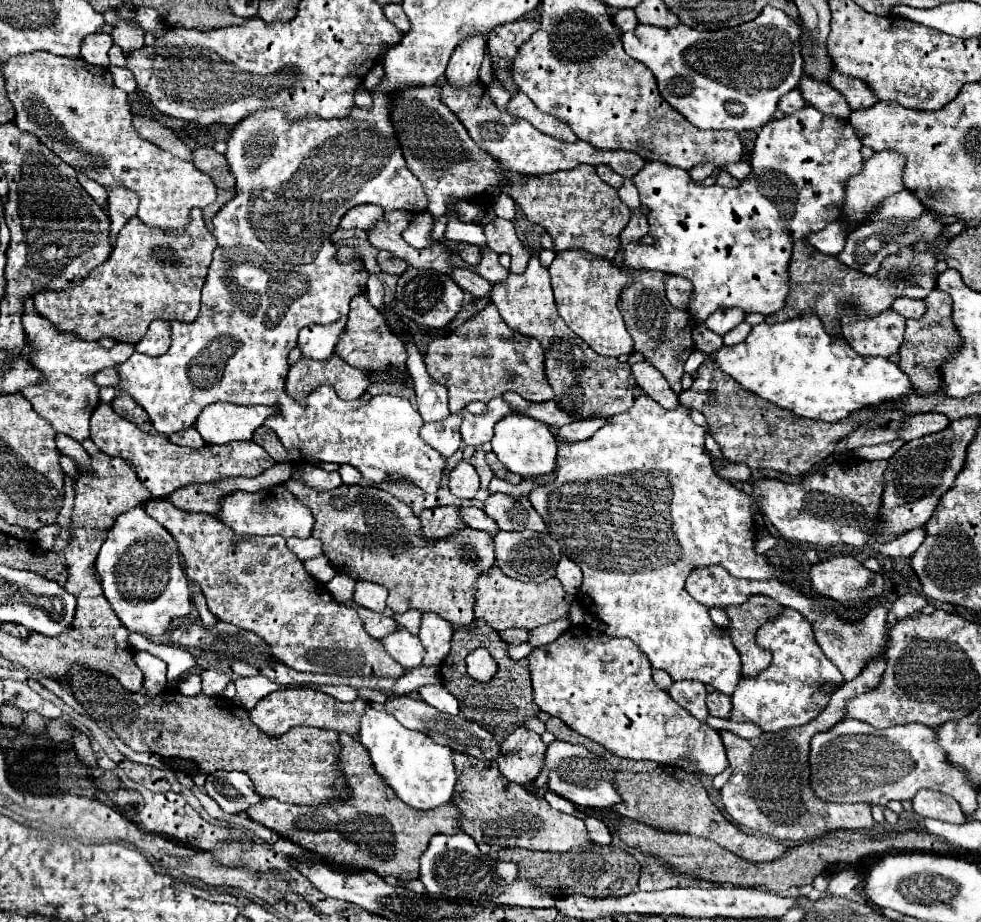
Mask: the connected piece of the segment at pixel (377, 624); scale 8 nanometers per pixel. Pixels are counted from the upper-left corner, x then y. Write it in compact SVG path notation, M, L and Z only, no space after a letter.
M354 599L346 601L344 605L348 605L348 607L352 607L354 611L358 611L360 619L364 621L364 629L366 629L374 639L382 639L382 637L386 637L388 633L392 633L392 631L398 629L398 625L396 625L396 621L392 621L392 617L382 615L382 613L374 613L374 611L368 611L368 609L360 607Z

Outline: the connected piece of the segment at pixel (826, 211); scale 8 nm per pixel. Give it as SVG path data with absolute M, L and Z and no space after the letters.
M812 105L800 109L800 113L794 115L786 115L784 119L772 119L768 125L762 127L762 131L756 137L754 149L752 149L752 157L750 157L750 165L752 165L752 173L740 181L738 187L734 189L722 189L718 185L710 185L710 187L700 187L696 183L690 181L688 171L680 169L680 167L670 167L670 165L662 165L660 161L648 161L640 173L634 175L634 183L640 191L640 203L646 209L646 217L650 223L650 237L654 237L652 245L638 245L638 243L630 243L626 247L624 253L624 265L628 267L636 267L636 269L654 269L654 271L662 271L662 273L672 273L672 275L680 275L684 279L688 279L694 285L692 297L690 297L690 305L688 311L692 313L692 317L696 319L696 323L704 323L712 313L716 313L718 309L732 309L738 307L744 313L762 313L762 315L772 315L776 311L780 311L786 303L788 291L790 291L790 275L788 275L788 265L790 265L790 257L792 257L792 245L798 239L806 239L810 233L820 231L826 227L828 221L836 221L840 217L840 209L844 207L844 197L846 197L846 181L852 175L858 175L862 171L862 155L860 155L860 141L852 129L852 125L848 125L846 121L836 121L834 117L824 117L818 109L812 109Z

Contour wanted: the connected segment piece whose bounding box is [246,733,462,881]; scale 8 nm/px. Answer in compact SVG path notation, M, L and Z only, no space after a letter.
M340 733L340 767L352 789L352 797L344 805L330 807L298 807L280 801L260 801L246 809L248 817L276 831L280 837L312 851L322 863L336 869L374 871L380 877L396 877L400 881L418 879L418 861L426 851L432 835L454 835L462 831L460 809L454 803L444 803L436 809L420 811L398 799L394 789L388 789L376 773L368 749L352 735Z

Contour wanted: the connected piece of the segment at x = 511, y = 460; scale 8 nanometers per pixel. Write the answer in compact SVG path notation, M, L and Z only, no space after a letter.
M510 413L504 419L500 419L494 427L494 437L492 437L492 451L500 459L500 463L512 471L526 477L544 477L554 471L556 463L556 439L550 433L548 425L540 423L538 419Z

